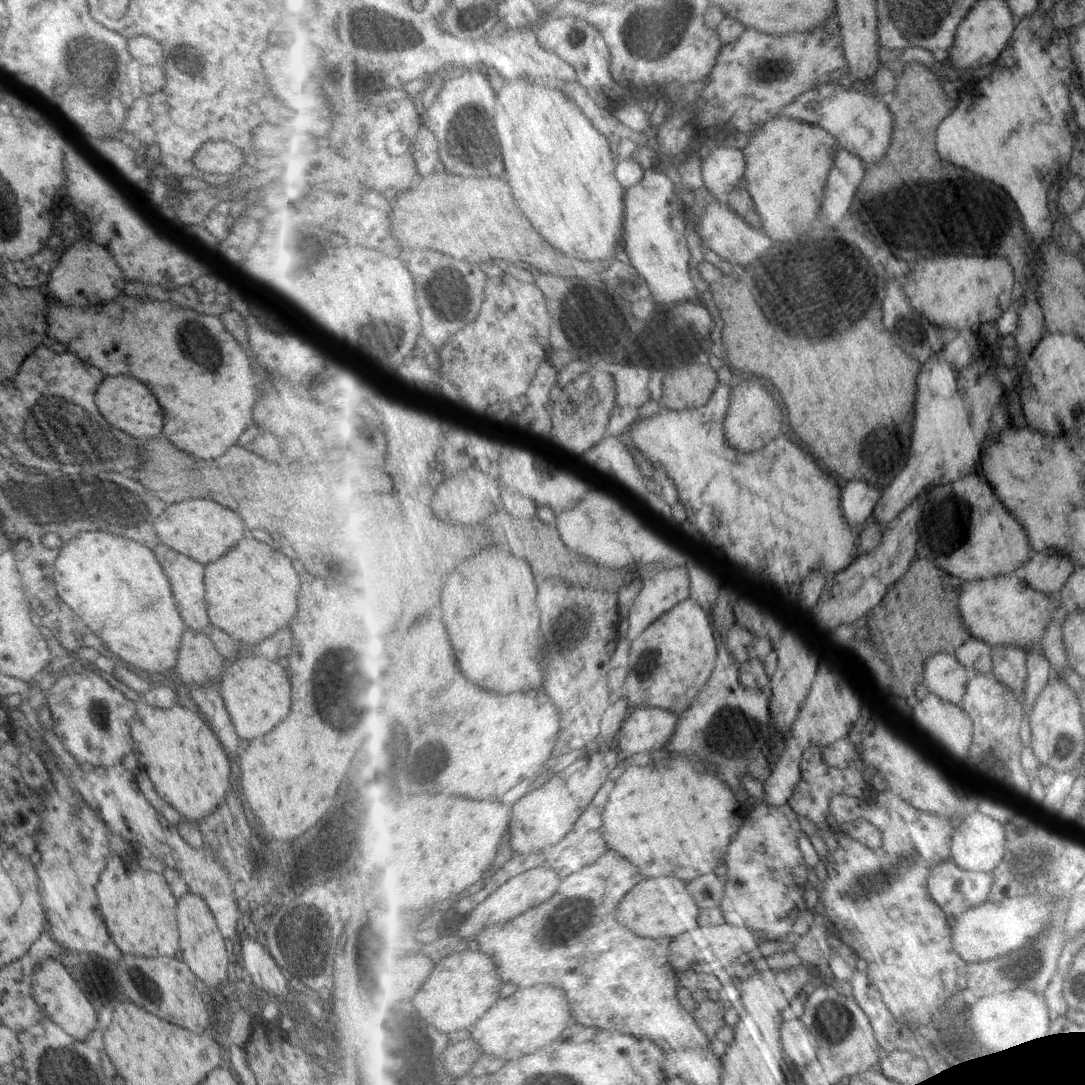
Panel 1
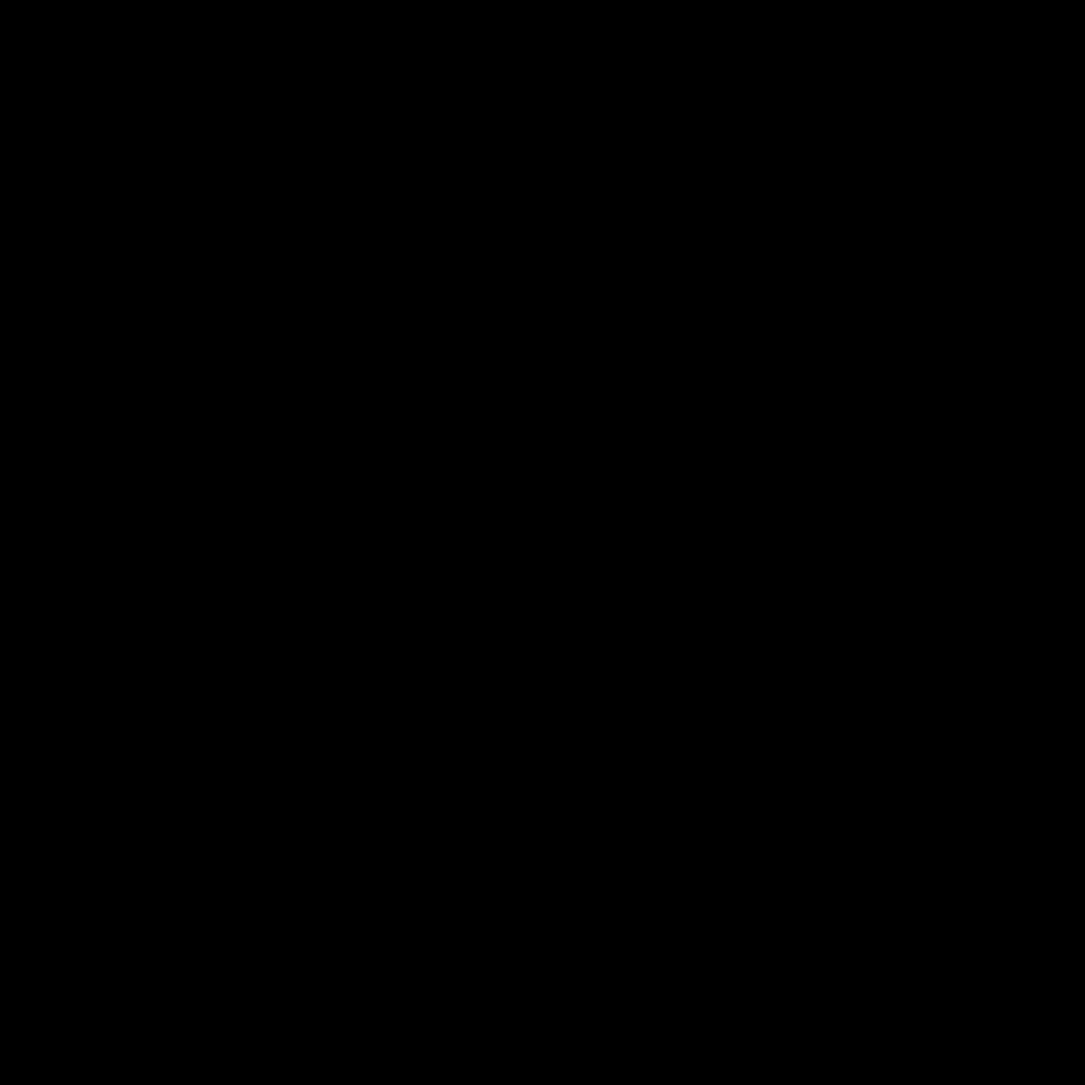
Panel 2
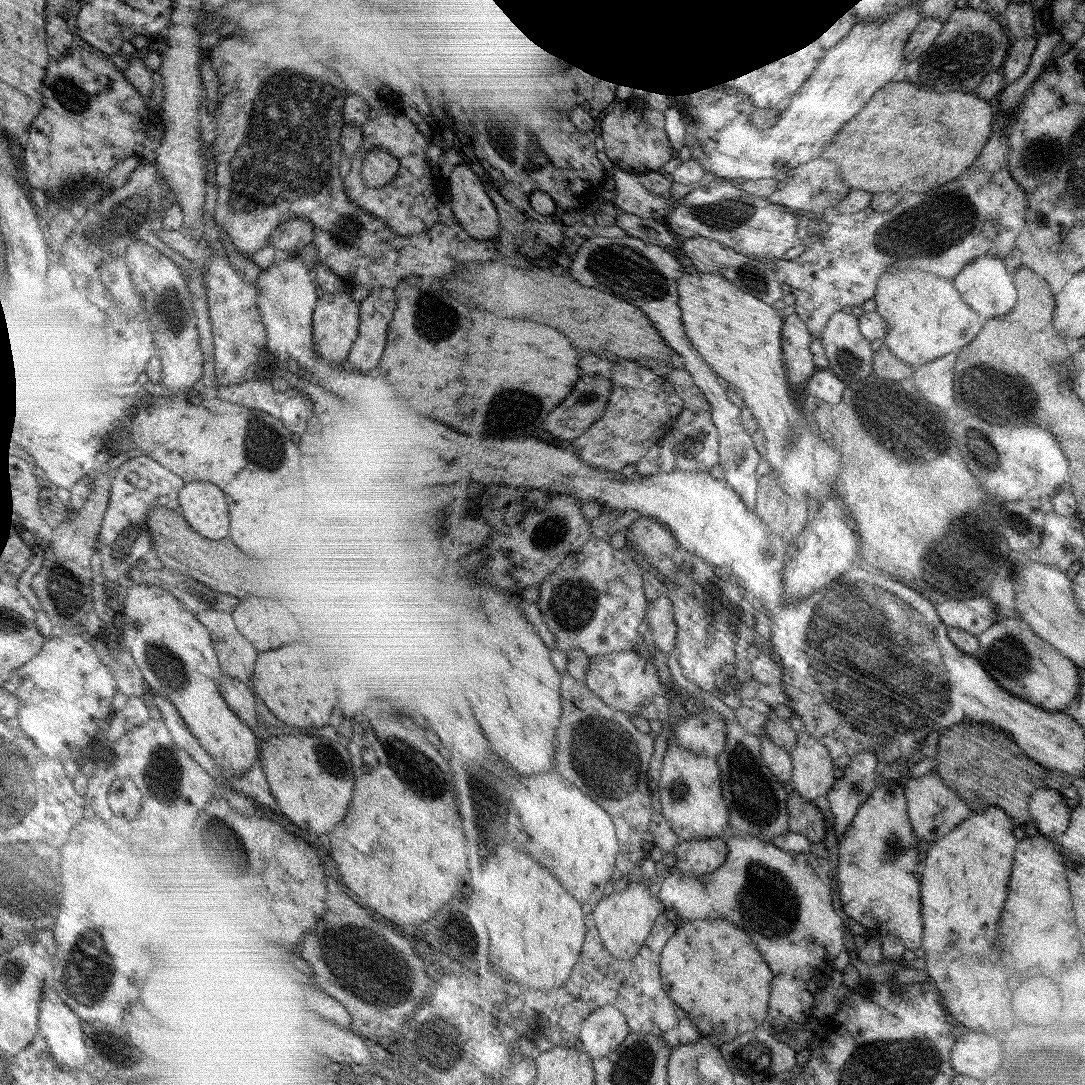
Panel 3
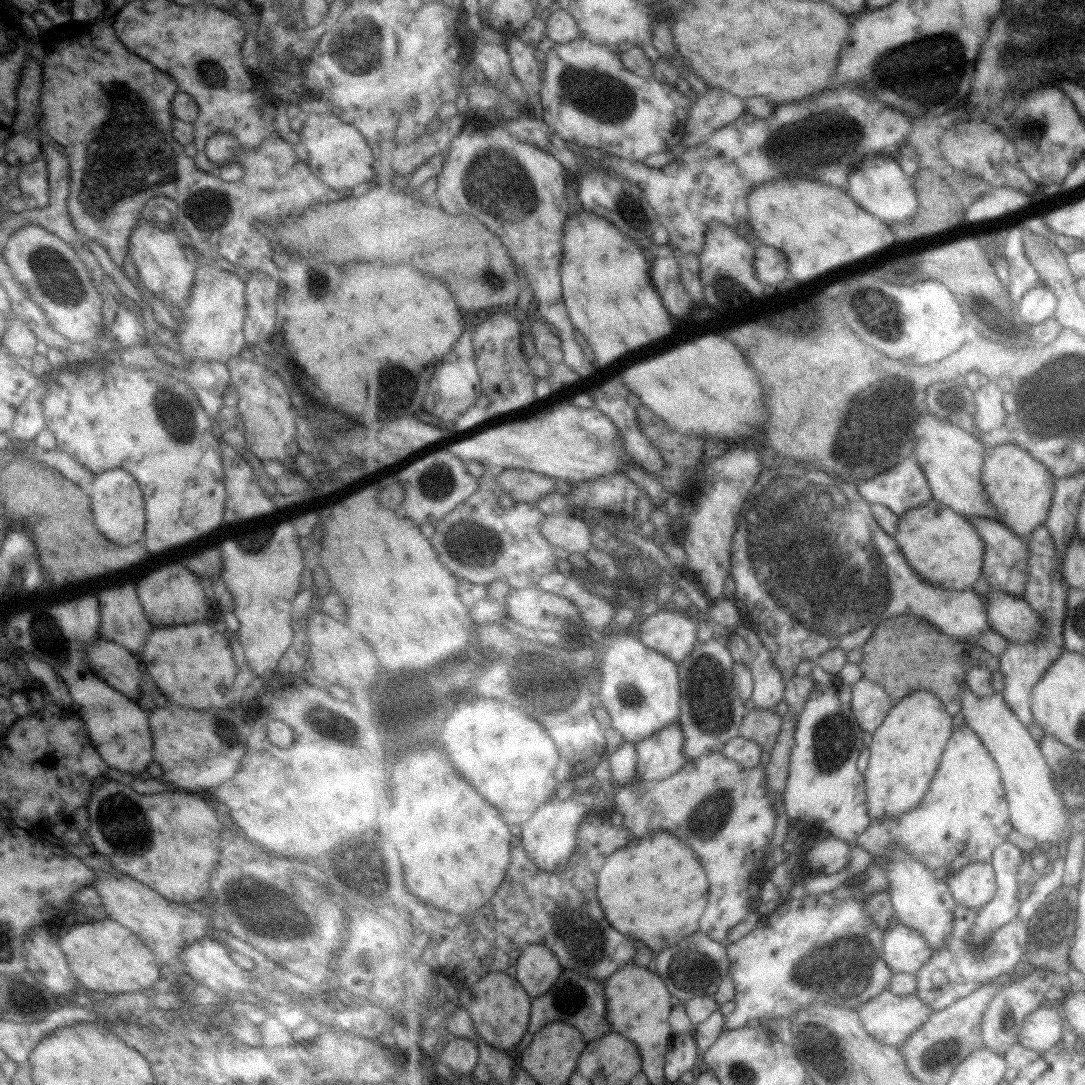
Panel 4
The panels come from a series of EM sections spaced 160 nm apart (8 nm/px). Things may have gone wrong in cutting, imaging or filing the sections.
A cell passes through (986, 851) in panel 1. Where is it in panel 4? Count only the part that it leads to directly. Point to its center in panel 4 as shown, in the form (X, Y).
(905, 951)

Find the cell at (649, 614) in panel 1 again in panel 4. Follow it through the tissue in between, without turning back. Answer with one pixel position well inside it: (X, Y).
(672, 634)

